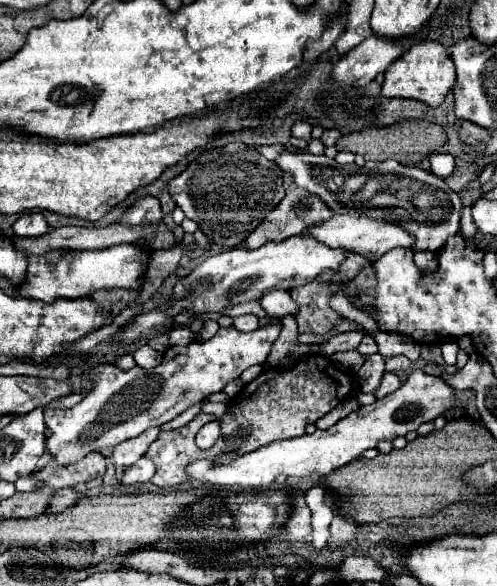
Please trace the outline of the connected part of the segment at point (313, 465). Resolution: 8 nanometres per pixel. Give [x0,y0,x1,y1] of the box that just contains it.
[188,371,454,491]

